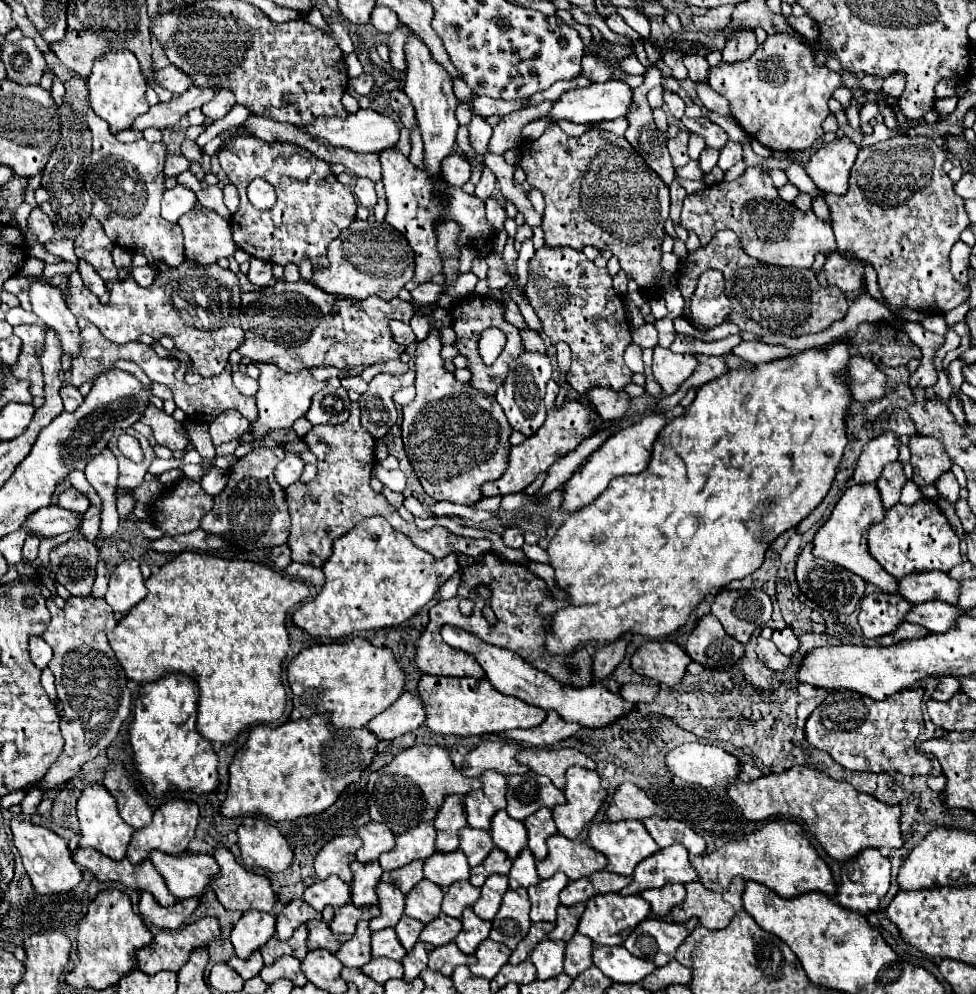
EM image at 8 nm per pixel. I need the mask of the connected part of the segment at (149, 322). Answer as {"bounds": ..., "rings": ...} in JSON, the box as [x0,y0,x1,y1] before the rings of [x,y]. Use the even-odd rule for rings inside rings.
{"bounds":[66,260,244,378],"rings":[[[190,260],[178,268],[168,268],[162,262],[154,264],[160,270],[160,278],[150,288],[140,288],[136,282],[106,282],[110,299],[106,306],[84,286],[78,270],[68,278],[66,306],[76,318],[90,320],[110,342],[124,344],[138,340],[140,334],[160,338],[168,334],[174,338],[176,348],[186,352],[194,368],[204,378],[218,376],[228,362],[228,354],[236,350],[244,332],[238,322],[240,310],[240,282],[238,276],[220,268],[218,264],[200,266]]]}

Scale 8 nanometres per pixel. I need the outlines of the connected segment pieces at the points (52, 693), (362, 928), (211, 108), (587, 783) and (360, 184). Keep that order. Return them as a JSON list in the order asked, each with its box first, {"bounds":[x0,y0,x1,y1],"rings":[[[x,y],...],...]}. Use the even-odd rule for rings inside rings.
[{"bounds":[42,668,58,702],"rings":[[[48,668],[42,672],[42,686],[44,686],[48,698],[50,698],[52,702],[56,702],[58,696],[56,696],[56,688],[54,688],[54,674],[52,674]]]},{"bounds":[334,920,372,968],"rings":[[[366,920],[358,922],[356,934],[348,942],[344,942],[334,956],[348,968],[362,968],[372,958],[372,954],[370,954],[370,934],[372,932],[368,928],[368,922]]]},{"bounds":[202,90,236,122],"rings":[[[218,90],[218,94],[214,94],[214,98],[210,102],[206,102],[206,106],[202,106],[202,112],[208,122],[214,122],[214,120],[224,118],[234,104],[236,104],[236,100],[230,90]]]},{"bounds":[552,766,608,840],"rings":[[[572,766],[570,770],[566,770],[564,794],[566,804],[554,806],[552,816],[558,832],[574,840],[604,804],[608,792],[606,788],[602,788],[600,776],[594,770]]]},{"bounds":[354,178,376,208],"rings":[[[358,178],[356,180],[356,188],[354,188],[354,194],[358,198],[358,202],[366,208],[374,208],[376,206],[376,192],[374,192],[374,182],[372,180],[366,180],[366,178]]]}]

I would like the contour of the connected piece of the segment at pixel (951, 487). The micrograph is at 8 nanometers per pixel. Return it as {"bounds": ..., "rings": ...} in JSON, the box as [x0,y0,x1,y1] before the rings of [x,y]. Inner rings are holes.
{"bounds":[936,470,960,502],"rings":[[[952,470],[944,472],[944,474],[938,478],[938,482],[936,482],[936,488],[938,488],[938,492],[940,492],[940,494],[942,494],[946,500],[950,500],[950,502],[956,502],[956,500],[958,500],[960,486],[958,486],[958,482],[956,482],[956,476],[952,474]]]}

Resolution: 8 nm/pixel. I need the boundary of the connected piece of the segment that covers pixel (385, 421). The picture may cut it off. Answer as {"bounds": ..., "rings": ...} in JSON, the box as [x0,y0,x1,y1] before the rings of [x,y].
{"bounds":[358,374,406,438],"rings":[[[378,374],[370,380],[368,392],[360,396],[358,404],[362,410],[362,426],[374,438],[382,438],[396,422],[398,412],[392,402],[392,394],[402,386],[406,386],[402,376]]]}

